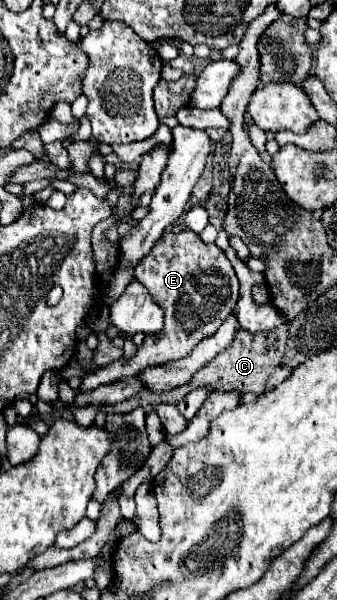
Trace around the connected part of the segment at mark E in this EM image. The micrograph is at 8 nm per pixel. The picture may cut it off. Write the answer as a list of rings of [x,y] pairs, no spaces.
[[[182,230],[180,234],[164,234],[152,252],[138,262],[134,268],[134,278],[148,288],[154,302],[164,310],[164,328],[158,334],[148,334],[132,358],[120,358],[92,374],[86,374],[82,378],[82,392],[90,392],[102,384],[122,378],[132,378],[144,368],[184,358],[202,338],[218,330],[228,314],[234,312],[238,302],[240,282],[226,254],[222,250],[210,250],[210,244],[200,242],[198,234],[192,234],[190,230]]]

